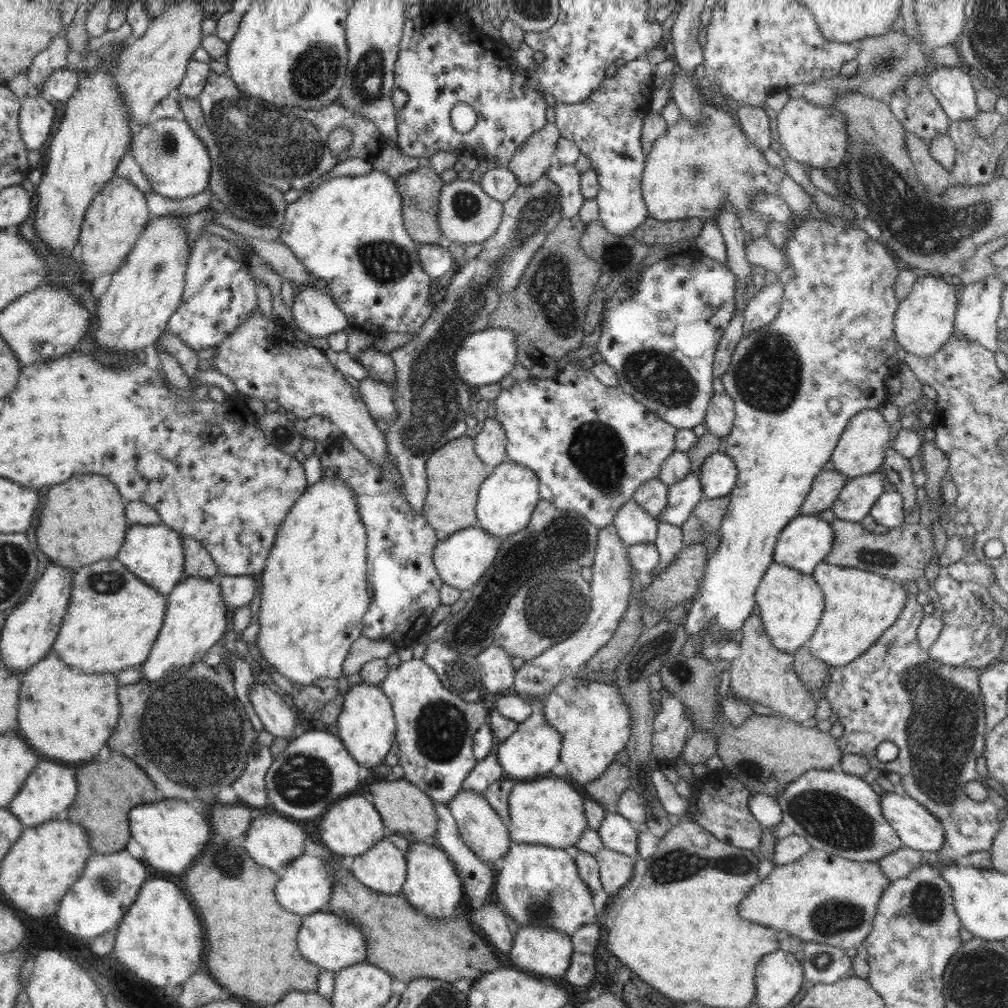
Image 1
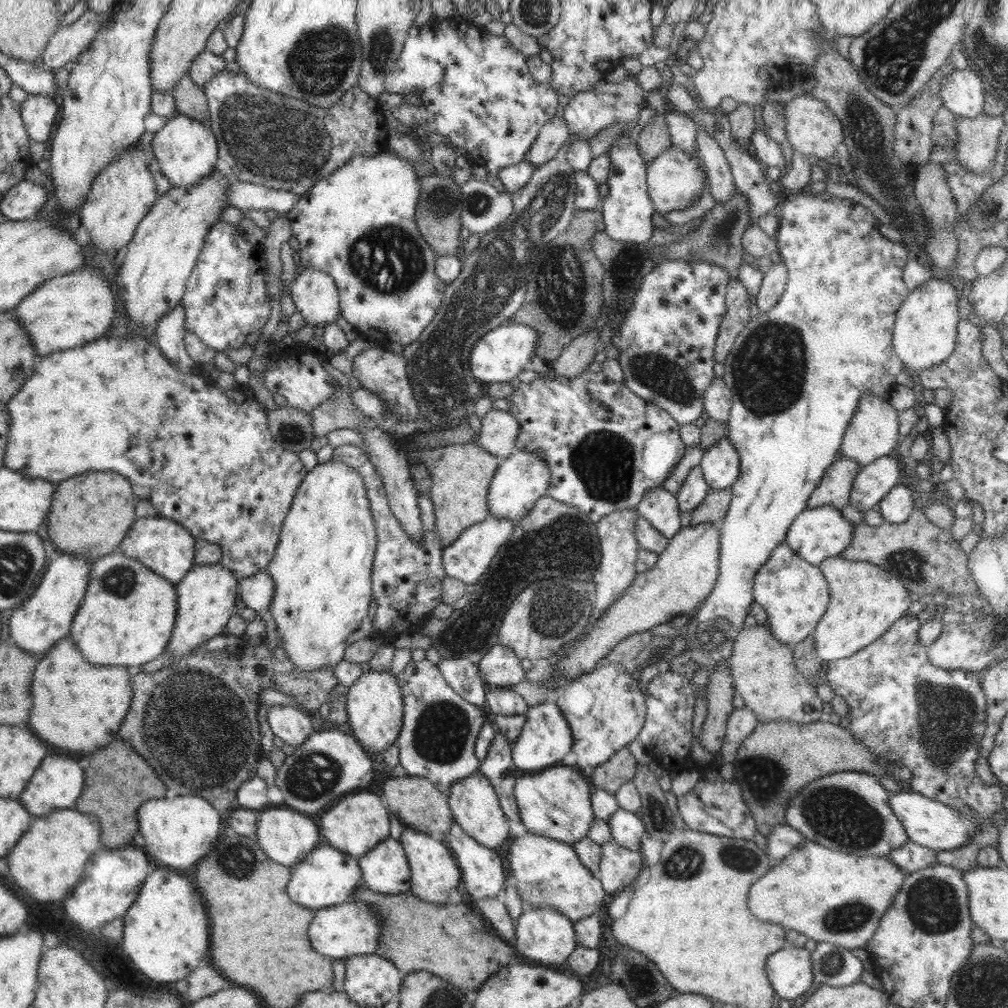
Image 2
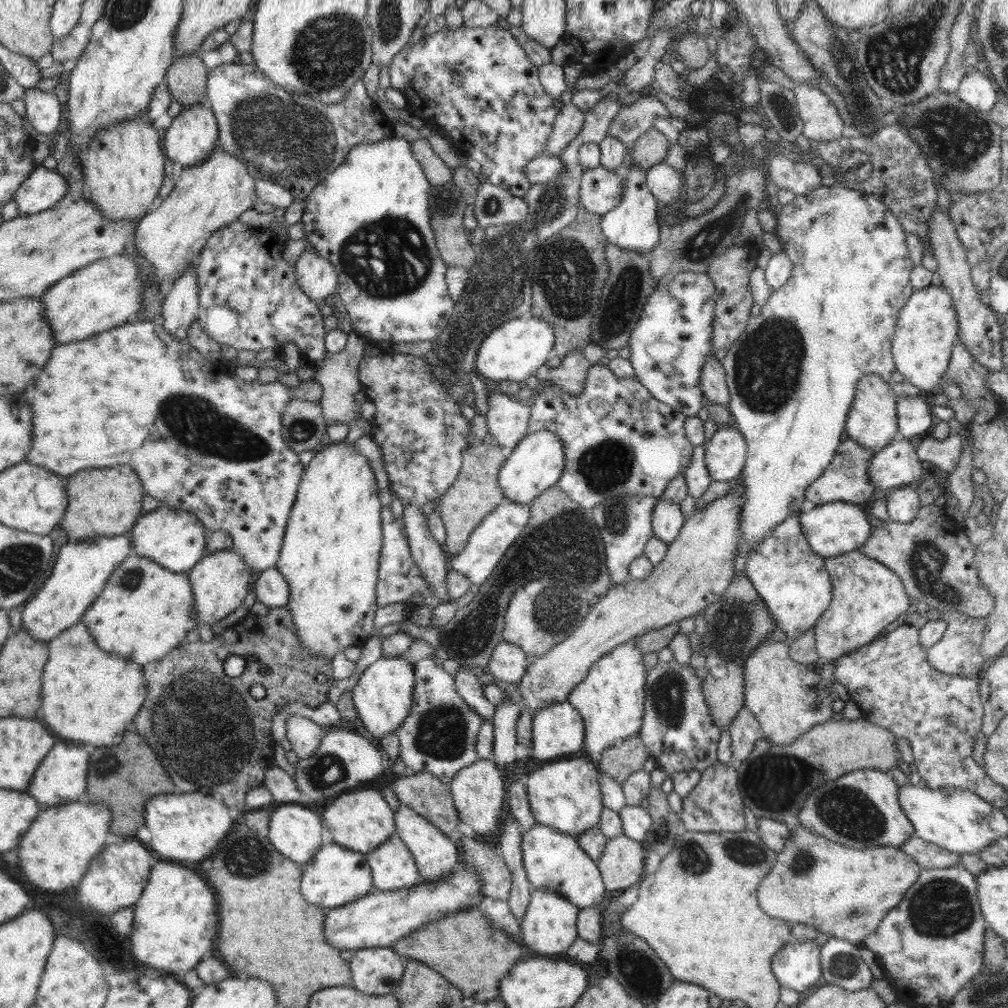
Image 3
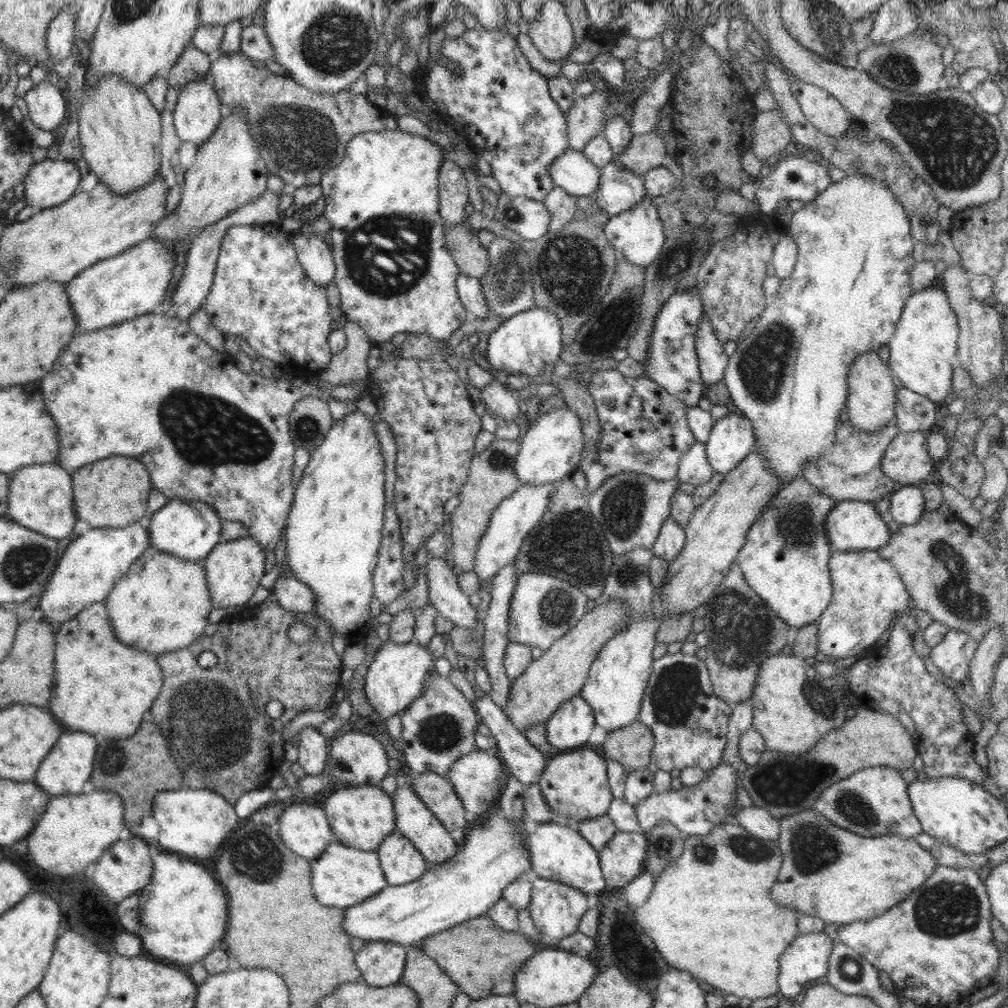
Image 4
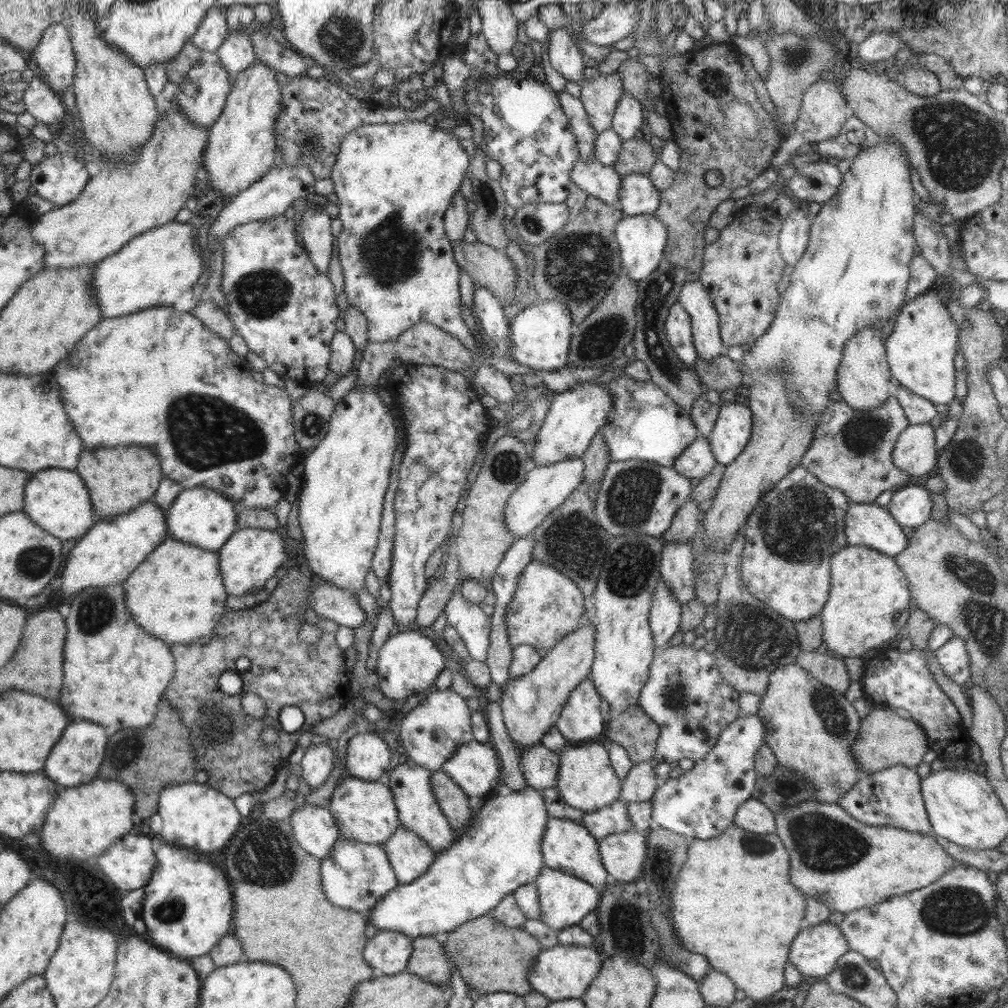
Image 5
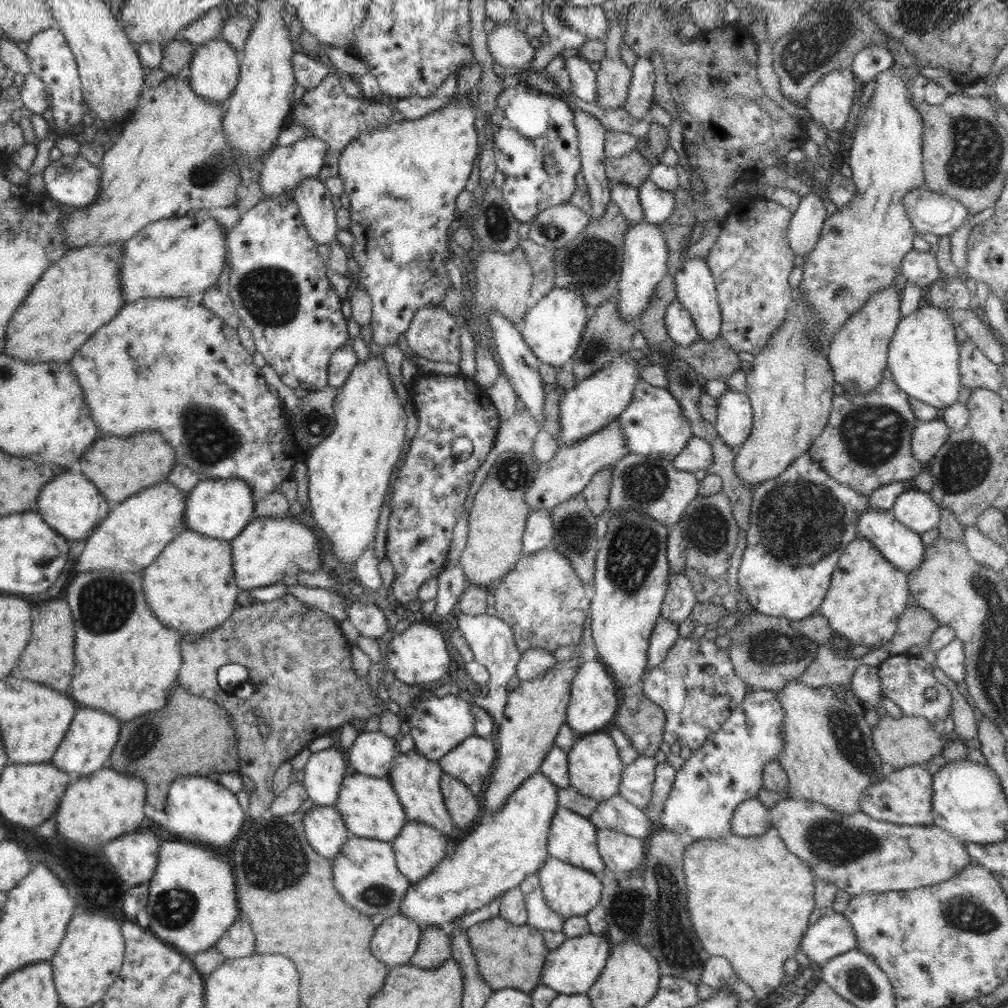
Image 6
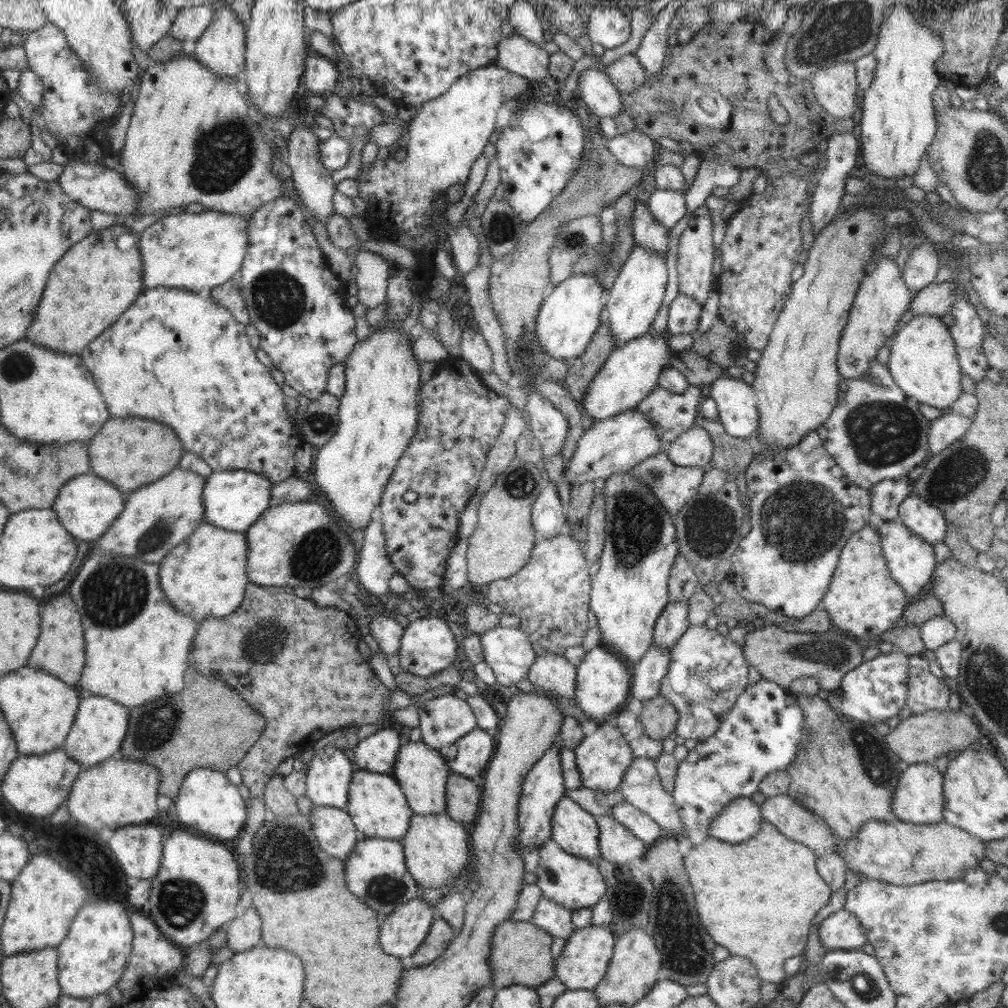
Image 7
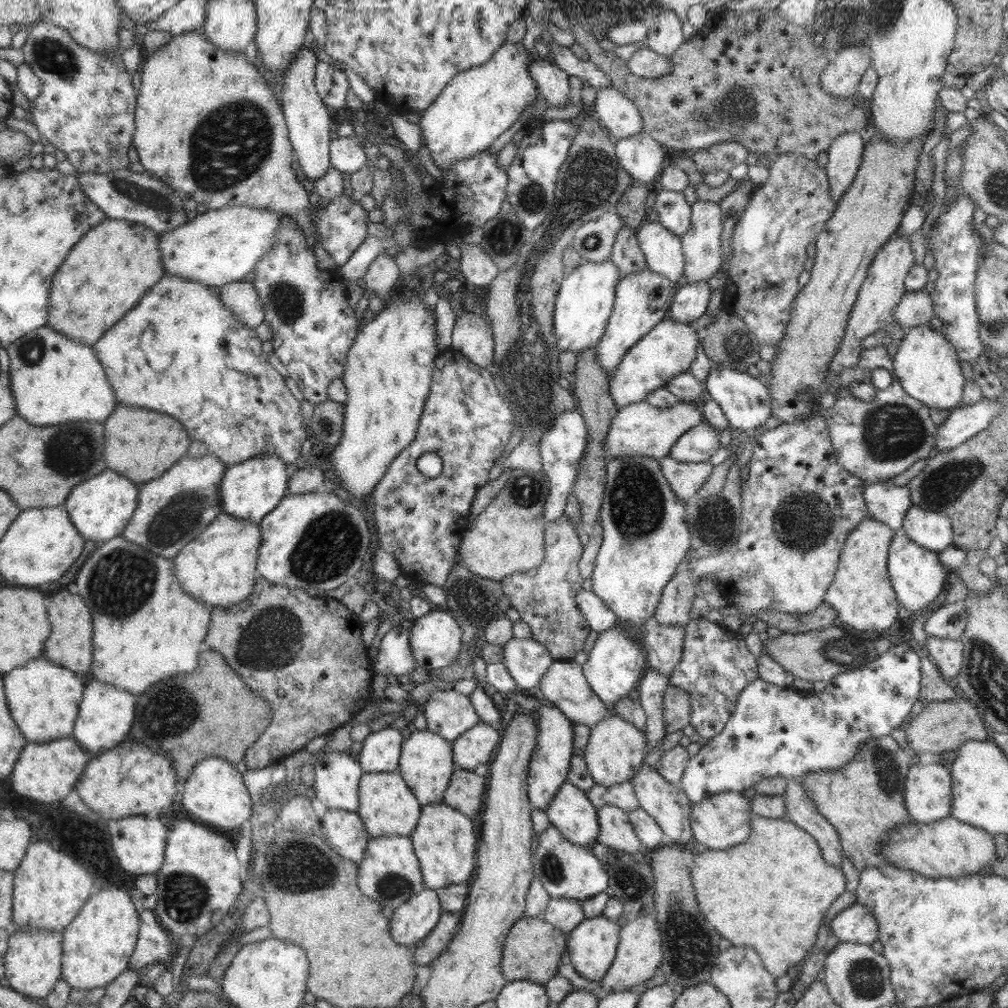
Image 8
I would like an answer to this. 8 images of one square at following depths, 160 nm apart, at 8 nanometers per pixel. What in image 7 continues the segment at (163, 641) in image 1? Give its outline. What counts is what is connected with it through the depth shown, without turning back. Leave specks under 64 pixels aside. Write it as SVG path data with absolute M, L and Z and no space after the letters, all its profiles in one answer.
M320 500L285 502L269 507L245 532L248 543L249 583L260 587L304 587L314 590L331 586L351 572L357 554L350 535L330 516Z

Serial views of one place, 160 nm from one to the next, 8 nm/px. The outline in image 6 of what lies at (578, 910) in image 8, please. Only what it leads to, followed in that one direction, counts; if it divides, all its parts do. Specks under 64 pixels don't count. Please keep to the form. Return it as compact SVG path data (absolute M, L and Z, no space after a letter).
M536 872L525 878L518 887L525 900L527 925L540 931L563 932L565 920L548 906Z

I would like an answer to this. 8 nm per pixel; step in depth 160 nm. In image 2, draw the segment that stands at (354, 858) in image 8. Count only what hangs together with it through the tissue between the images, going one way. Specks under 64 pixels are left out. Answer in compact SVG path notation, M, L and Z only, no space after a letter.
M270 806L261 810L254 838L268 858L284 866L292 867L306 858L320 840L318 824L314 824L307 814L285 806Z

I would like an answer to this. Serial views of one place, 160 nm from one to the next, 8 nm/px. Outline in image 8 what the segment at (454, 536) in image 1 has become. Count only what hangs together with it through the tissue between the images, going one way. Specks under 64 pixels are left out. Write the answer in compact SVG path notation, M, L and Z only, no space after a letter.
M642 400L628 406L621 407L618 414L611 419L606 442L606 460L612 457L626 459L628 457L646 456L658 460L669 457L670 449L676 444L679 436L705 422L697 403L681 401L670 408L656 408Z

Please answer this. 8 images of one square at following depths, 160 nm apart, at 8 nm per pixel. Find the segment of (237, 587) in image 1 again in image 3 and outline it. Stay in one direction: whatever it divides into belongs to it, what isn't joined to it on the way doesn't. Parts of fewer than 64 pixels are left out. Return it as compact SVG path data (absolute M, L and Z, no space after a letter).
M274 566L263 570L254 584L255 600L270 607L286 607L290 599L290 587L284 576Z

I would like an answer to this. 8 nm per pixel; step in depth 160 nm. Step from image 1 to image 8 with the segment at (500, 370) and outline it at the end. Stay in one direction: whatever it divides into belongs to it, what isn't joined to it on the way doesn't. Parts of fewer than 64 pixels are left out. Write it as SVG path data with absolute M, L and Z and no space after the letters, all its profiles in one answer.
M610 259L600 263L588 261L569 271L560 283L553 312L553 332L558 349L579 354L592 350L600 342L614 308L617 284L622 278L617 267Z

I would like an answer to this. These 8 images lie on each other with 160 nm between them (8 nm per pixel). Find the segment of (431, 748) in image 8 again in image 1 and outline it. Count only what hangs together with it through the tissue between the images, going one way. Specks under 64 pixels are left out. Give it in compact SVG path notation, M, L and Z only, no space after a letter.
M415 842L411 843L405 857L407 875L400 894L418 912L428 918L444 920L455 917L460 912L458 902L462 900L463 882L457 873L457 868L446 852L435 845Z

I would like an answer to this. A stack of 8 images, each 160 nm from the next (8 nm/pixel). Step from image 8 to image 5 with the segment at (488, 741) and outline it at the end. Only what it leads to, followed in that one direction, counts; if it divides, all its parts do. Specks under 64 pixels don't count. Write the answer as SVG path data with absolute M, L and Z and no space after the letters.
M473 738L470 742L461 744L442 765L441 770L451 776L464 794L477 804L501 789L501 764L497 752L489 742L478 742Z

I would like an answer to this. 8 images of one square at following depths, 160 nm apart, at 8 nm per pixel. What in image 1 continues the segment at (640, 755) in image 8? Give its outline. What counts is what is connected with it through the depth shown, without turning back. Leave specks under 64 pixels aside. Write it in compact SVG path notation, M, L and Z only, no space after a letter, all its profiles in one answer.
M546 776L536 782L516 784L508 799L510 826L507 831L514 842L542 844L552 848L569 850L580 840L584 830L589 828L584 814L584 798L568 778Z

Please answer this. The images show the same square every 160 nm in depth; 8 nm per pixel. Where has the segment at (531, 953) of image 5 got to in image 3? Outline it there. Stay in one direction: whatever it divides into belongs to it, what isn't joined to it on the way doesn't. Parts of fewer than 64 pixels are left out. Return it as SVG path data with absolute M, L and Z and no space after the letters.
M472 905L416 929L391 948L405 961L417 961L439 972L460 990L463 999L483 1002L499 998L499 980L520 962L526 951L521 945L500 929L494 929L479 907Z

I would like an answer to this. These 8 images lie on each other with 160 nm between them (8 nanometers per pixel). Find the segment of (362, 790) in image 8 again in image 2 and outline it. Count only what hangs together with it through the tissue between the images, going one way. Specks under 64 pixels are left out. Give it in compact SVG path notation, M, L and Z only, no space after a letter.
M360 792L352 794L338 801L326 809L320 816L319 833L334 848L346 851L350 856L357 859L359 856L372 850L380 841L390 836L389 811L380 802L380 794L370 794L370 792Z

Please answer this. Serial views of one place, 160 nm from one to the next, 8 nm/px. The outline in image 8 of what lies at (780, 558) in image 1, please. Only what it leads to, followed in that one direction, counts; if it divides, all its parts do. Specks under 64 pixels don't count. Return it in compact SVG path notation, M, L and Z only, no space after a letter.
M902 531L895 532L887 556L887 571L892 590L900 604L918 614L930 603L938 604L952 580L953 573L938 559L938 554L910 540Z

